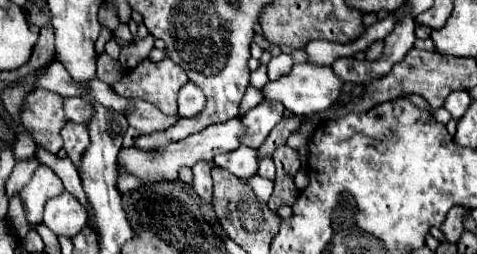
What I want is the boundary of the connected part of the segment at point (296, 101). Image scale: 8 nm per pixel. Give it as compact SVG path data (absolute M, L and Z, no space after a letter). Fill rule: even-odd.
M293 64L293 70L285 76L281 76L275 82L267 82L261 92L263 92L263 100L271 100L271 102L285 102L283 106L293 112L293 114L309 114L309 112L325 112L329 110L339 94L341 94L341 86L343 82L333 74L331 68L319 68L313 64Z

